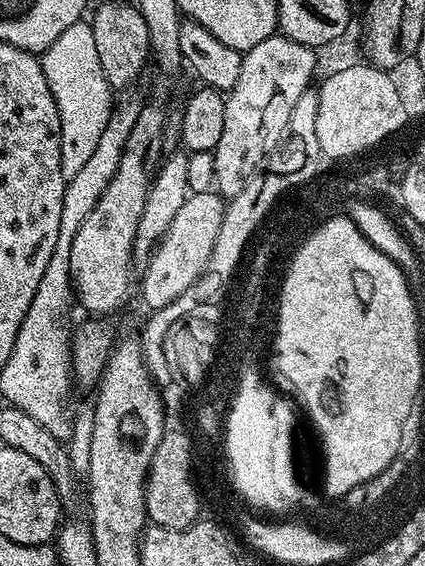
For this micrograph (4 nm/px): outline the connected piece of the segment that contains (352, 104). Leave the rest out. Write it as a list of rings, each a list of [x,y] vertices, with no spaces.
[[[361,64],[362,66],[346,66],[335,74],[330,74],[317,87],[318,111],[316,112],[316,140],[320,140],[320,148],[327,159],[350,158],[353,154],[362,154],[373,146],[378,146],[389,139],[392,132],[403,129],[408,119],[404,107],[400,104],[395,85],[389,73],[379,66]]]

